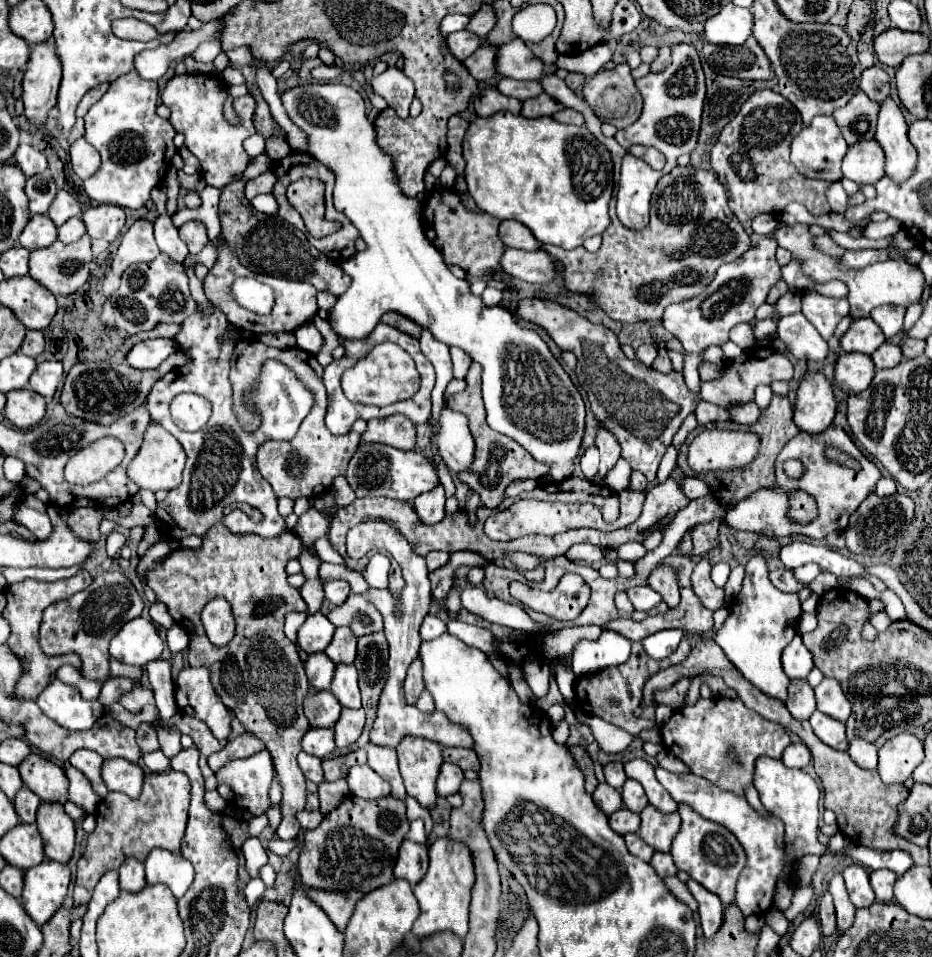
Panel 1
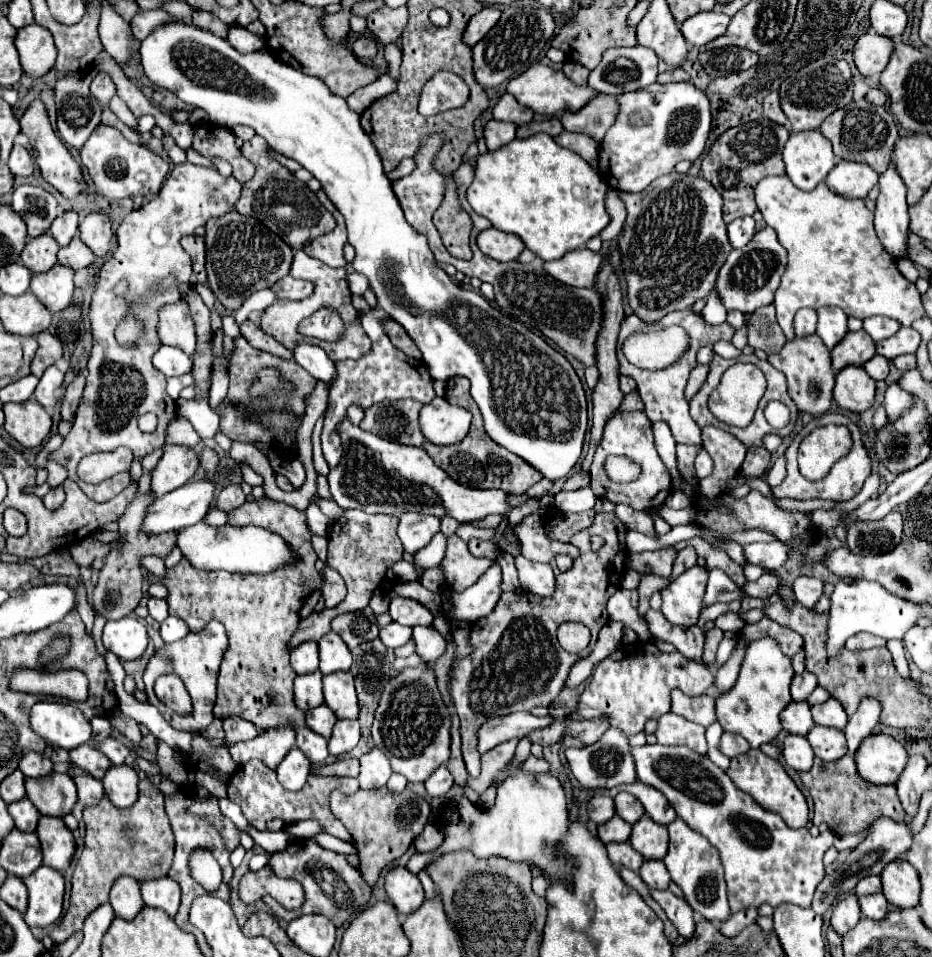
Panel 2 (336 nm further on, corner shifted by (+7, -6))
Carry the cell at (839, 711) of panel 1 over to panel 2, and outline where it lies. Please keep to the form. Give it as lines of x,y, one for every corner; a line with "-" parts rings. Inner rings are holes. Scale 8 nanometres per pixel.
829,698
823,704
811,706
811,714
813,714
815,724
819,724
819,726
833,726
833,728
843,730
847,724
847,714
845,714
841,702
835,698

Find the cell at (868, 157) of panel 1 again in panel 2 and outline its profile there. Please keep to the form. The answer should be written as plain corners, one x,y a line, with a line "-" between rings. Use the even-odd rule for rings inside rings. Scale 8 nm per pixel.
839,162
827,176
827,186
845,198
865,198
877,184
879,174
869,164

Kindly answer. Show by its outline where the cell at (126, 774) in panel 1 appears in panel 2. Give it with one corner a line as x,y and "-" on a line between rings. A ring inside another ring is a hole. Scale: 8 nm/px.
111,766
107,774
103,776
103,786
105,794
117,808
129,808
137,800
137,782
139,776
137,772
129,766

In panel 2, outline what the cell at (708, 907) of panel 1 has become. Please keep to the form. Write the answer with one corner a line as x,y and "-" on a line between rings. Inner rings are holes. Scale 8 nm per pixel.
651,890
651,896
661,904
667,918
679,930
679,934
691,938
695,932
695,918
693,918
693,908
689,908
685,898
673,896
669,890

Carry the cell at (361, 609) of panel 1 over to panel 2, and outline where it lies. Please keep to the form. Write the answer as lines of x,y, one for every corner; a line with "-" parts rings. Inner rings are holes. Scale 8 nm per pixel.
365,608
361,612
349,612
349,614
337,616
331,622
331,630
337,632
351,650
355,646
379,636
377,620
369,608

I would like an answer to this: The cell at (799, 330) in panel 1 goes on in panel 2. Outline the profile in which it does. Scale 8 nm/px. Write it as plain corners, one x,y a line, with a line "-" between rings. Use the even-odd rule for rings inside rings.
803,308
803,310
799,310
799,312
795,314
793,328
795,328
795,336
797,336
797,338
815,334
815,326
817,326
817,314
815,314
815,310

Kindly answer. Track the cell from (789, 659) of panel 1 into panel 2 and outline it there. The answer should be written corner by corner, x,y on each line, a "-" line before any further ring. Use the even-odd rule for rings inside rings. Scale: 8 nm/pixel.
805,670
803,674
795,674
791,682
793,700
807,700
807,696
815,690
815,686
817,686
817,678
813,678
809,670

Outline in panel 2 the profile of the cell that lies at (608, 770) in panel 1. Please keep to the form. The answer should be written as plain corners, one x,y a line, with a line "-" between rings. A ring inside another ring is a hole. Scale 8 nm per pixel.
609,728
603,738
591,746
585,748
567,748
565,750
569,768
573,772
573,776
579,780
579,784
583,788
613,788
619,784
629,784
637,780
635,774
635,764
633,758
629,754
629,744
627,744
627,736
617,730
617,728

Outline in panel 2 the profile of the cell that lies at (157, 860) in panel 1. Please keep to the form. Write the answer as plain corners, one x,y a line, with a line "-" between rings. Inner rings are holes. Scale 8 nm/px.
163,876
163,878
157,878
157,880
141,882
141,896
143,896
147,906
161,908
169,916
175,916
177,908
179,908
181,888
173,878

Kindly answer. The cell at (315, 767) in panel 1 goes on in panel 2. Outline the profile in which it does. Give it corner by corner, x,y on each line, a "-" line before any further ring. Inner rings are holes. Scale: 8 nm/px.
291,748
276,770
277,779
285,790
301,790
311,772
310,766
299,748

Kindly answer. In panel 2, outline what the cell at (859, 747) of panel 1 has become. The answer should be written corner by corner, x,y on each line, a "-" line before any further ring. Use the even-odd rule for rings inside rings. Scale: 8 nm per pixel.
863,698
857,712
849,718
847,726
845,726
845,736
847,736
847,744
849,744
849,754
855,754
857,748
861,746
861,742
873,734
873,728
879,722
879,714
881,714
881,706
875,698

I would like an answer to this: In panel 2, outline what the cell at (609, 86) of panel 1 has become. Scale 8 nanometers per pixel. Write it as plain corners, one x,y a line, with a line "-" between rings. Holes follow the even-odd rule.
597,94
595,100
585,104
585,108
577,112
565,112
561,116
561,124
569,132
583,132
595,142
601,142
617,118
617,108
619,104
615,96

